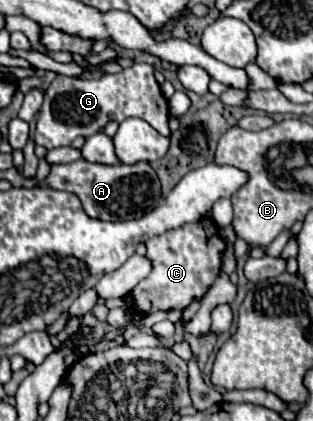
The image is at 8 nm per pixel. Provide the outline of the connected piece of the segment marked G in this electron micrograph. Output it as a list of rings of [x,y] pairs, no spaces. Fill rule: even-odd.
[[[133,64],[129,68],[123,68],[117,74],[101,74],[99,78],[79,78],[79,76],[57,76],[49,88],[45,90],[45,100],[43,106],[39,110],[37,116],[37,128],[35,128],[35,142],[45,146],[47,150],[57,148],[57,146],[69,146],[69,142],[73,142],[77,136],[91,136],[97,134],[105,128],[107,122],[115,120],[115,122],[123,122],[125,118],[143,118],[145,122],[149,122],[159,134],[163,136],[171,136],[169,130],[169,102],[165,108],[165,96],[159,88],[159,84],[153,78],[153,66],[149,64]]]

